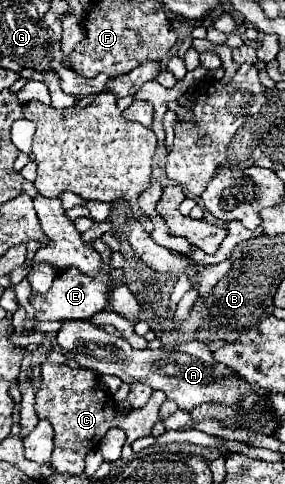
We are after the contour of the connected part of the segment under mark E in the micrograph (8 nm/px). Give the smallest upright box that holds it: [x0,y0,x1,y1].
[30,267,114,321]

